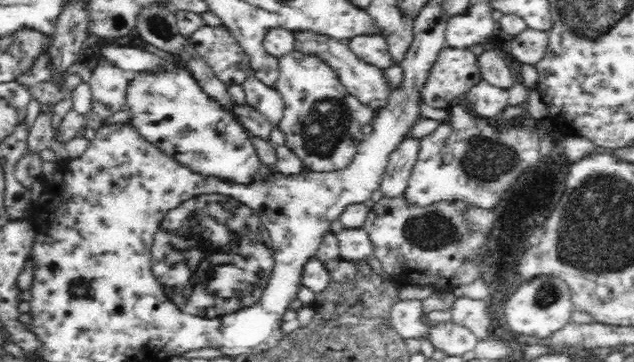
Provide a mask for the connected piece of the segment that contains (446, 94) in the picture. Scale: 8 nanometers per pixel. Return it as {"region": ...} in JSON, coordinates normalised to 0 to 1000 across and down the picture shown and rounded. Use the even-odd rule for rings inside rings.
{"region":[[[702,122],[681,169],[681,182],[659,246],[659,268],[683,301],[702,301],[715,265],[735,260],[756,224],[759,218],[746,144]]]}

